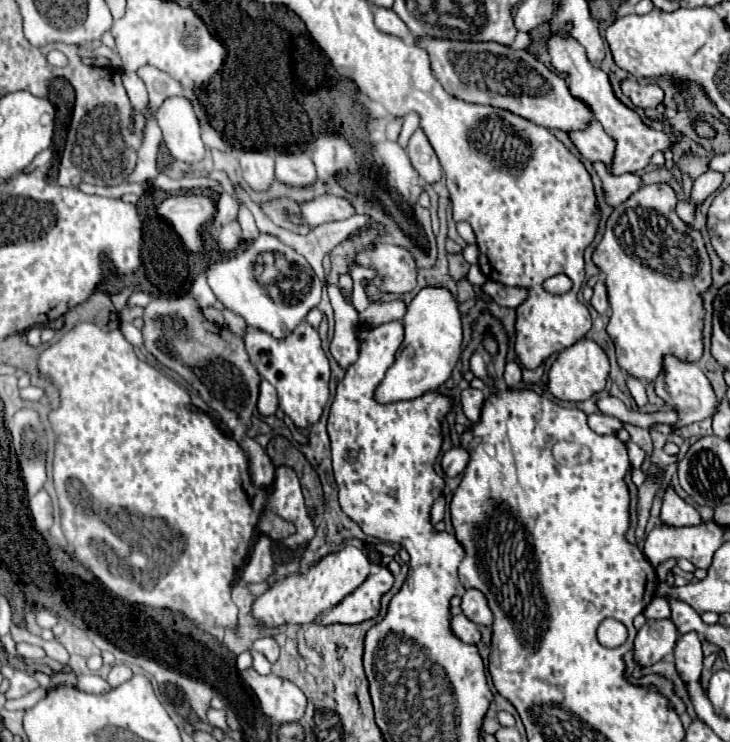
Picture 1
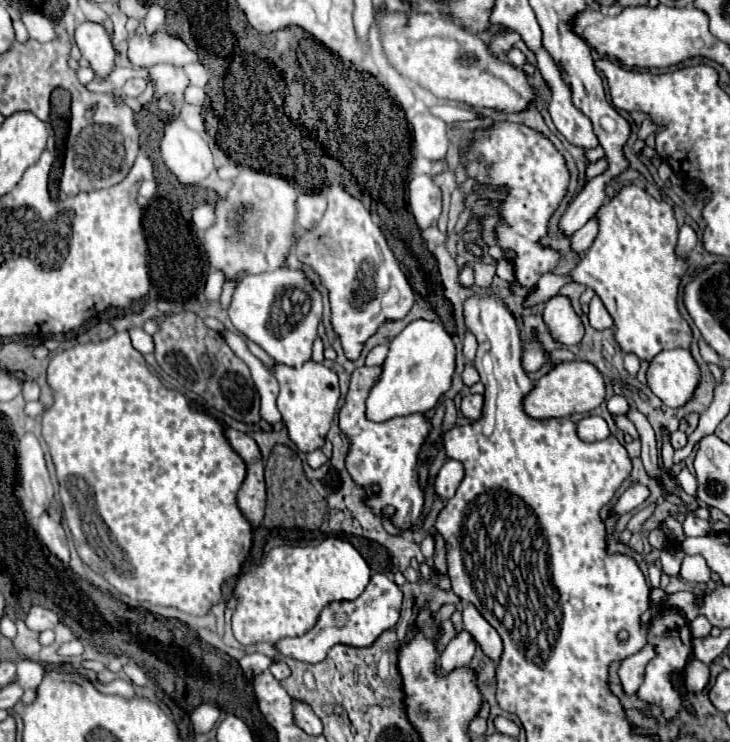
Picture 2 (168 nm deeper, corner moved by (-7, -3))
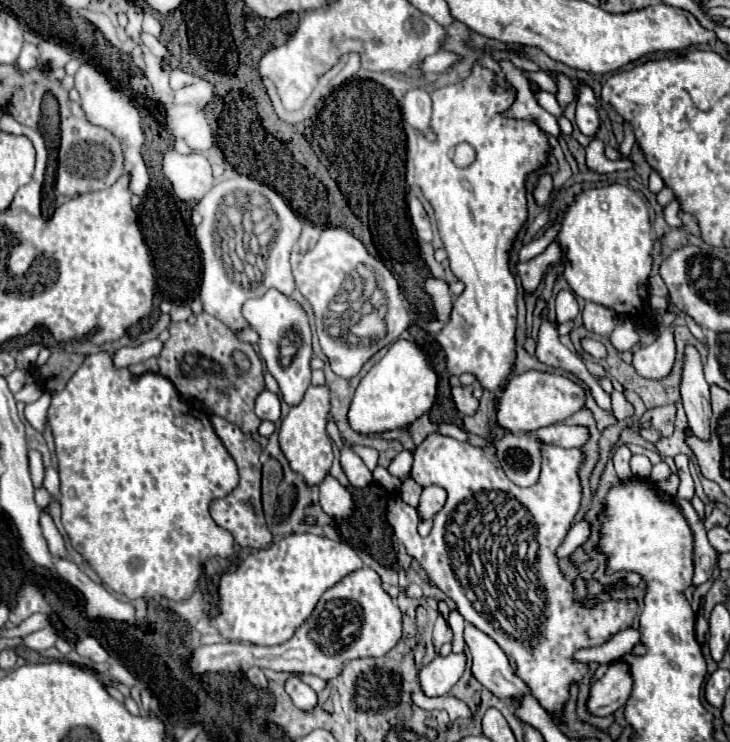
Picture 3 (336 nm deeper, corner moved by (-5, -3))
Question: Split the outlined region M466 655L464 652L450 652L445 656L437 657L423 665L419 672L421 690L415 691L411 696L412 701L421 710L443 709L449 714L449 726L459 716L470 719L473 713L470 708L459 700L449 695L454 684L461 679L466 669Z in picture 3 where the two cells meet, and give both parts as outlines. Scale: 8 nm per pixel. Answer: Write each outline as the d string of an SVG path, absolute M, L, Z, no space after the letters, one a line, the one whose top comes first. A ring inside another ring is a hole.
M452 651L445 656L437 655L432 662L423 665L419 679L424 694L427 697L449 694L466 669L465 657L463 651L460 653Z
M422 690L415 691L412 695L412 701L416 706L419 706L421 710L435 710L443 709L449 714L449 726L456 720L459 716L465 719L470 719L473 713L470 708L459 700L449 694L444 696L432 696L427 697Z

